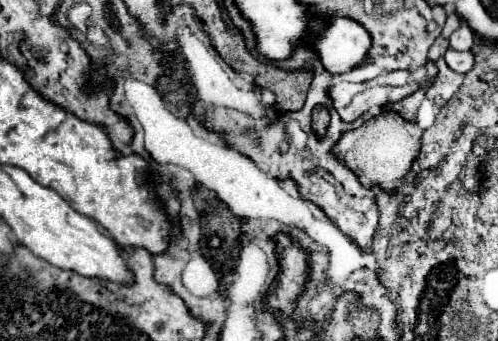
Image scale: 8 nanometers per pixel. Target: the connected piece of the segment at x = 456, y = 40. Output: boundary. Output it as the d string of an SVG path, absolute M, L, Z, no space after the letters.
M461 24L461 28L457 28L451 34L449 42L451 42L453 50L471 50L471 46L475 42L475 34L473 34L473 30L467 24Z

